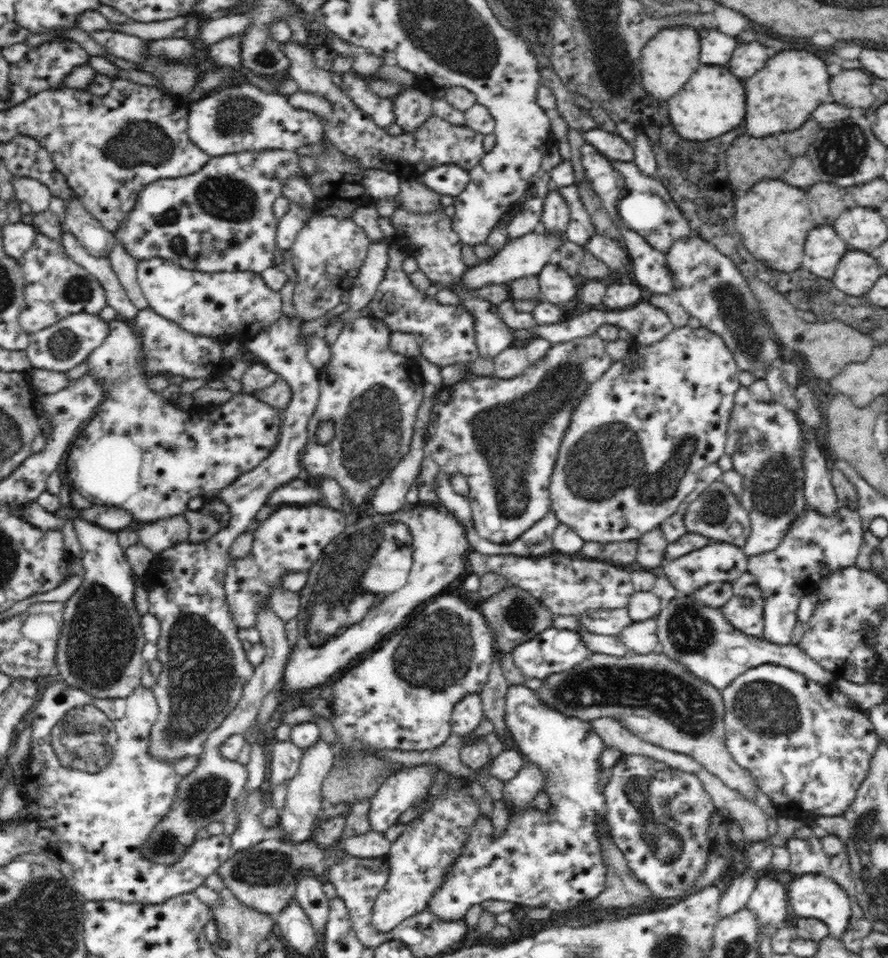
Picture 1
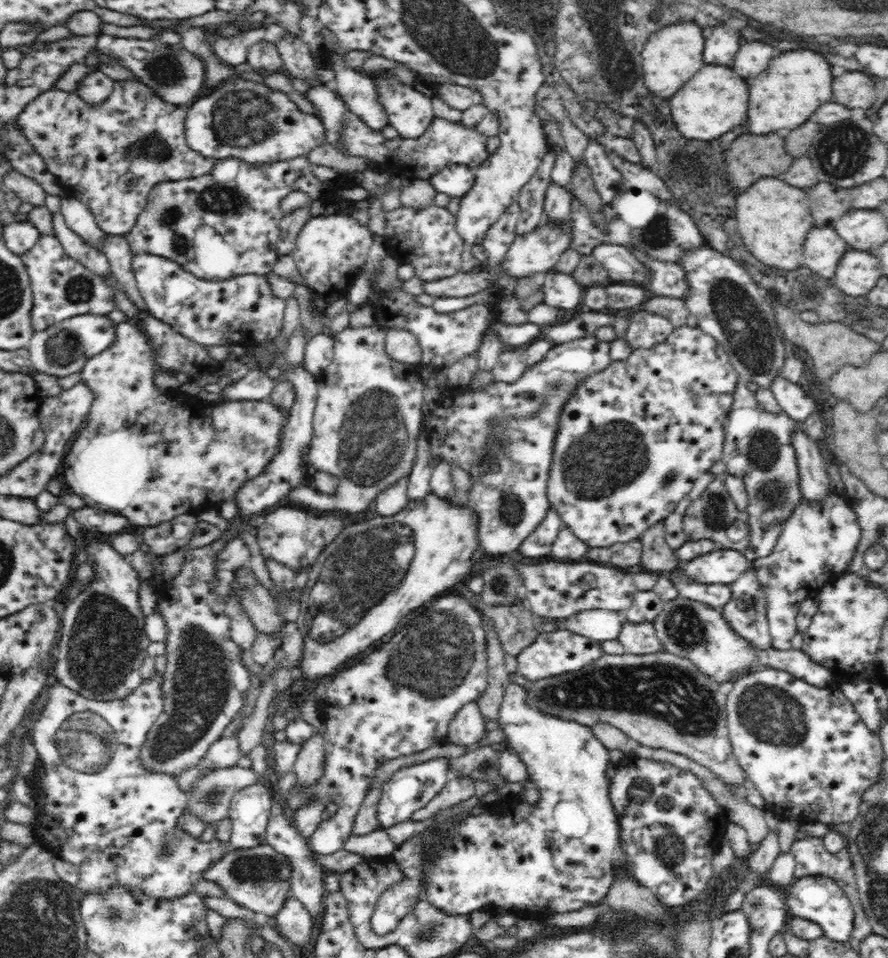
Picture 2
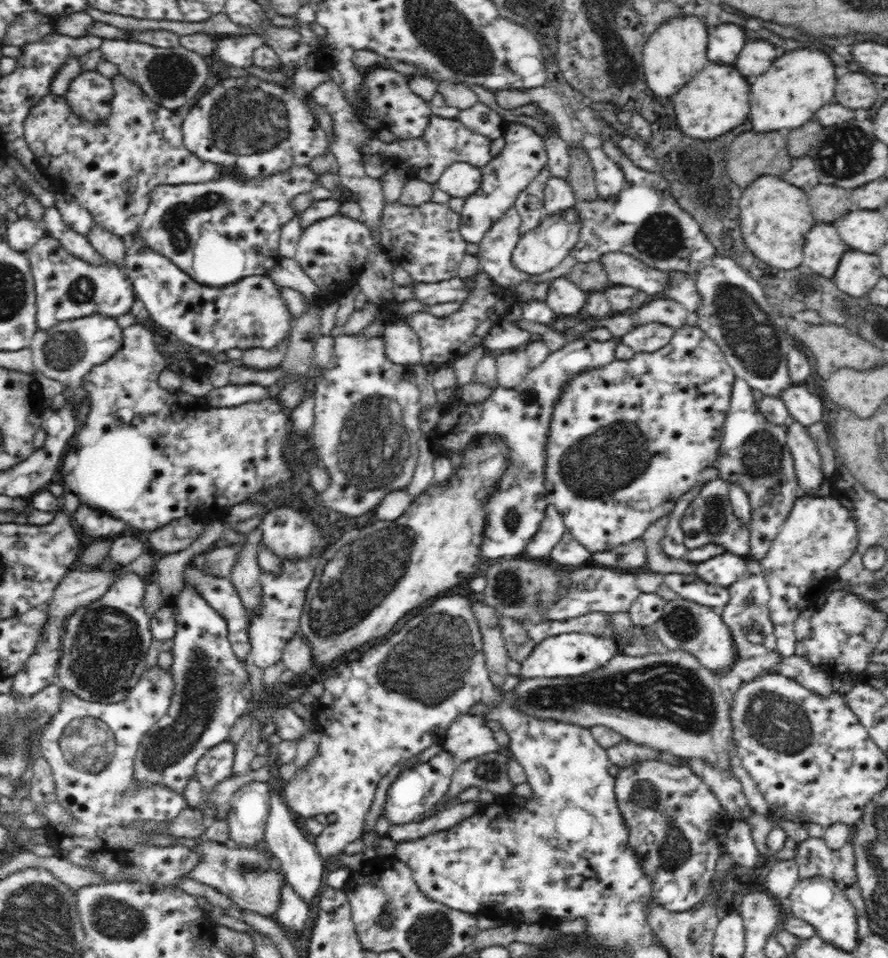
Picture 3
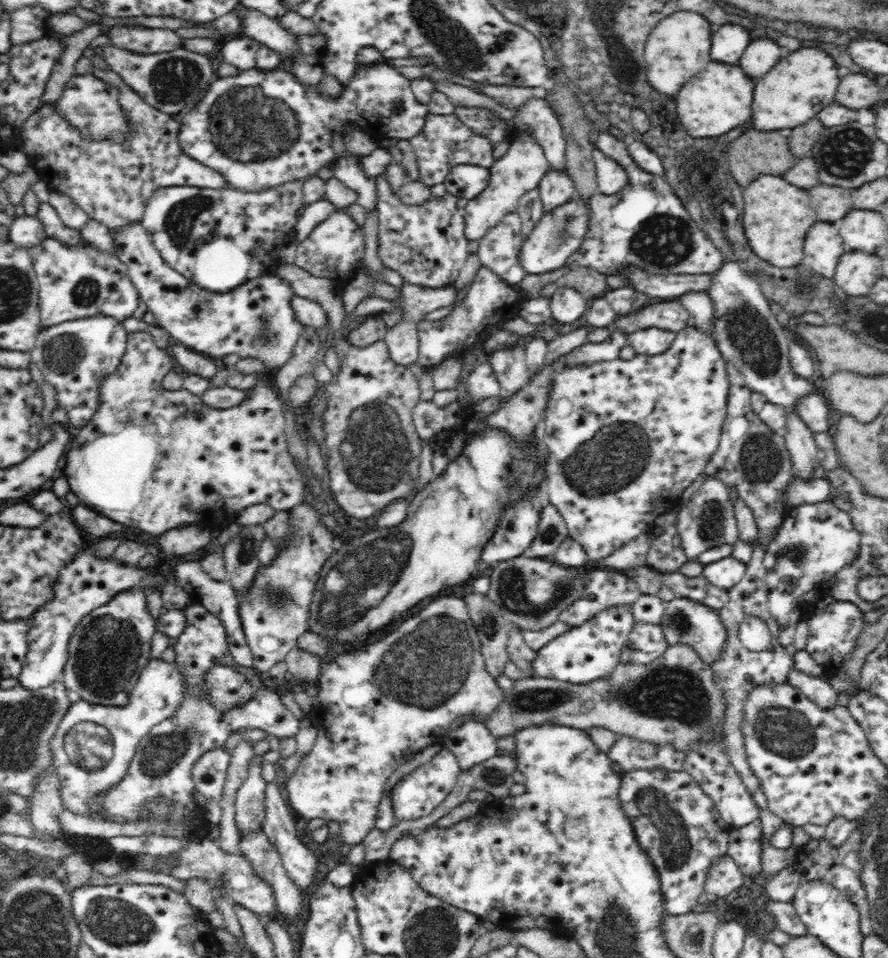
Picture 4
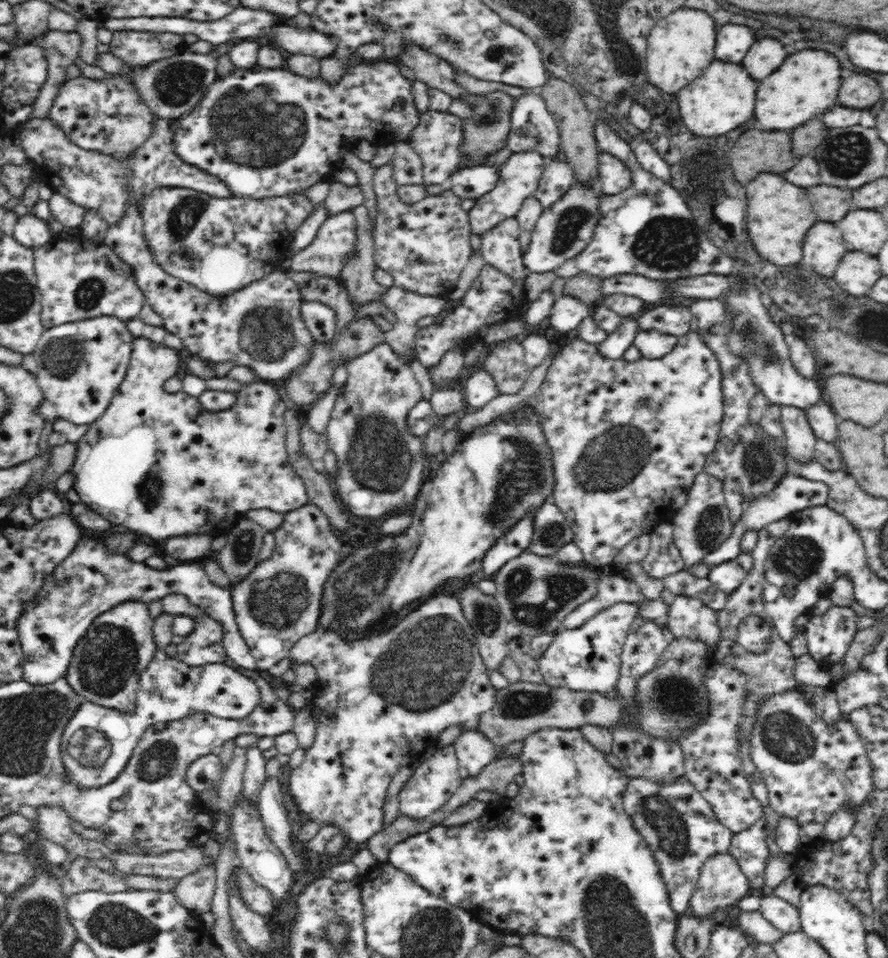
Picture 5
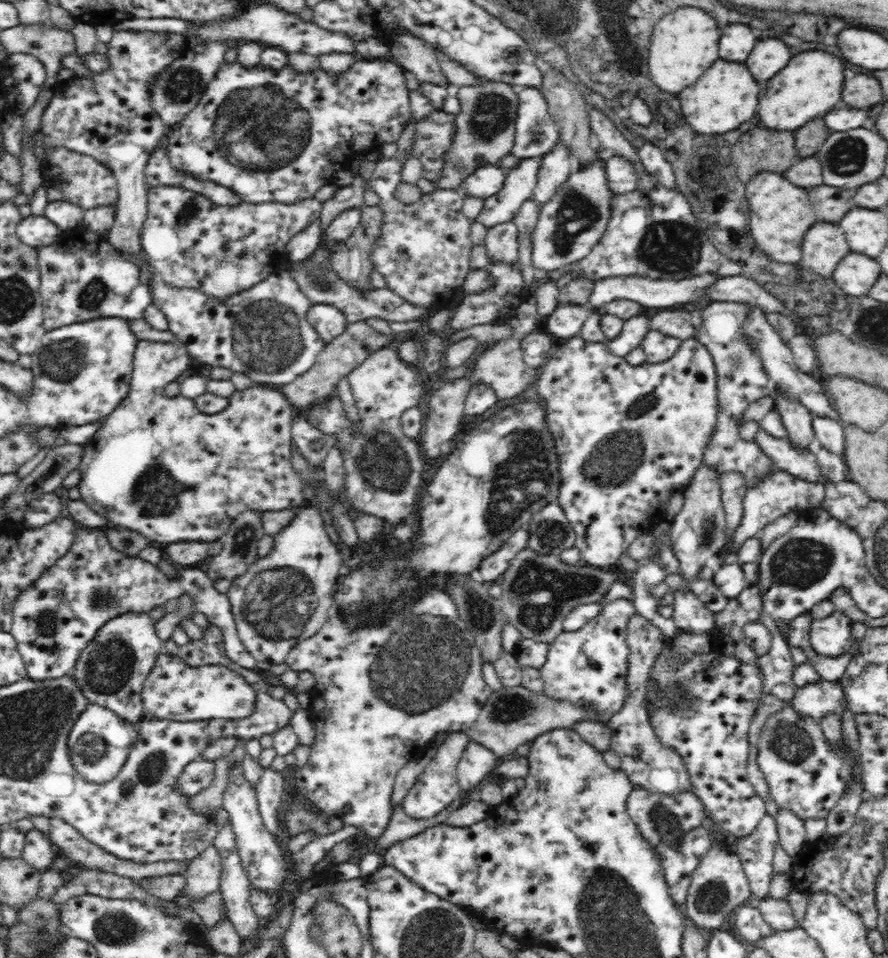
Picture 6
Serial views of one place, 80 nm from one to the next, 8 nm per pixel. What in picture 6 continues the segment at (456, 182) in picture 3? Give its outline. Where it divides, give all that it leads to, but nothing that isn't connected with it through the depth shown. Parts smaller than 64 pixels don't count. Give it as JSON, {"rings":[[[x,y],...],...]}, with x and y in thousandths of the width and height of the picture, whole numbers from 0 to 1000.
{"rings":[[[554,172],[541,175],[526,184],[519,192],[518,200],[521,204],[550,207],[561,200],[569,191],[570,177]]]}

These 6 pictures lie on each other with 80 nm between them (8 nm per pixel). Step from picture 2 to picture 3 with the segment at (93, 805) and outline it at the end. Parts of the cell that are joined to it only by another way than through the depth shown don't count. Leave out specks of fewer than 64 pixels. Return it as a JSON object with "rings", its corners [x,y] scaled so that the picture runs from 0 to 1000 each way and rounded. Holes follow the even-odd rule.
{"rings":[[[177,693],[166,697],[162,700],[162,704],[155,710],[153,716],[145,720],[143,728],[139,732],[132,732],[128,735],[119,735],[111,733],[101,733],[92,731],[86,724],[79,728],[73,728],[70,730],[69,738],[66,744],[63,744],[55,755],[51,758],[50,764],[46,764],[44,768],[43,778],[45,779],[44,783],[46,784],[47,789],[55,795],[55,800],[59,803],[60,807],[60,815],[61,815],[61,826],[62,829],[65,829],[65,839],[79,850],[79,852],[83,852],[86,854],[86,860],[83,862],[71,862],[71,861],[59,861],[55,860],[50,865],[50,875],[54,877],[54,881],[56,883],[61,883],[65,885],[65,889],[71,894],[74,894],[79,900],[82,900],[84,903],[105,906],[107,910],[111,910],[111,912],[116,912],[117,916],[120,919],[131,919],[131,914],[135,914],[135,912],[149,912],[150,919],[154,919],[155,921],[162,921],[164,923],[171,923],[181,929],[197,929],[200,927],[200,921],[204,918],[211,916],[214,914],[214,910],[218,908],[221,902],[225,900],[225,896],[214,887],[214,885],[203,885],[203,883],[198,883],[198,885],[178,885],[178,887],[173,887],[171,883],[167,883],[167,881],[160,881],[158,879],[158,875],[160,875],[160,871],[158,868],[153,868],[153,866],[144,866],[144,858],[164,858],[164,856],[177,856],[180,858],[185,856],[185,858],[191,858],[194,854],[198,854],[198,851],[202,848],[205,848],[207,843],[211,843],[211,836],[205,830],[200,830],[200,828],[196,828],[196,826],[191,826],[189,822],[180,822],[180,819],[162,819],[160,816],[152,811],[152,787],[154,786],[154,781],[157,780],[158,773],[161,771],[161,768],[171,760],[172,756],[176,756],[180,749],[185,746],[189,745],[189,740],[191,739],[193,729],[195,725],[195,706],[191,697],[182,697]],[[84,789],[106,789],[104,791],[106,793],[106,800],[97,797],[96,793],[91,790],[84,791]]]}

